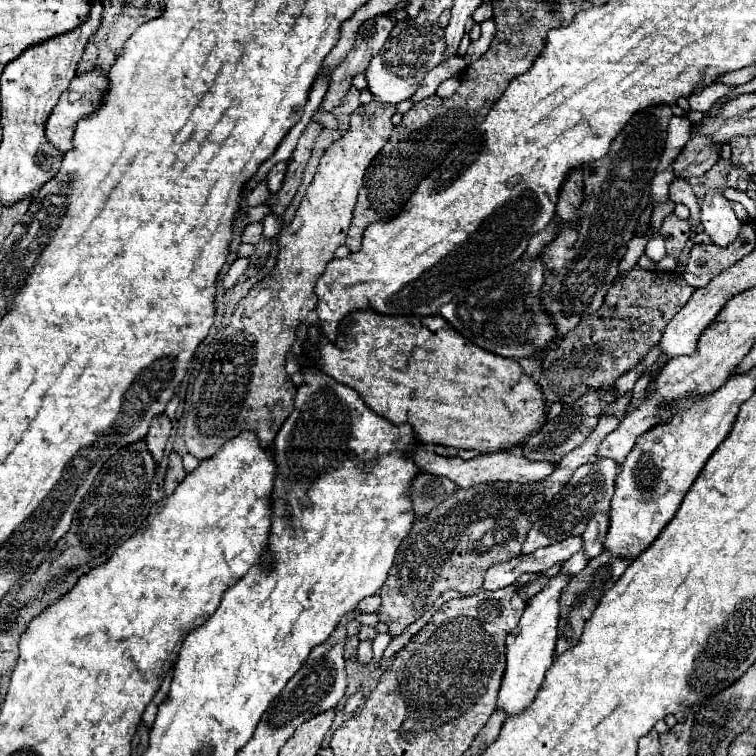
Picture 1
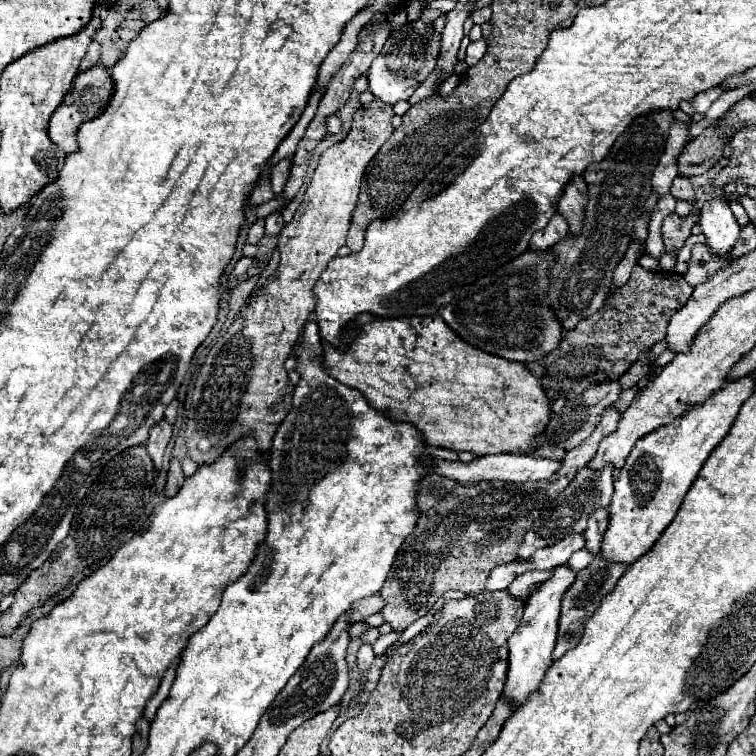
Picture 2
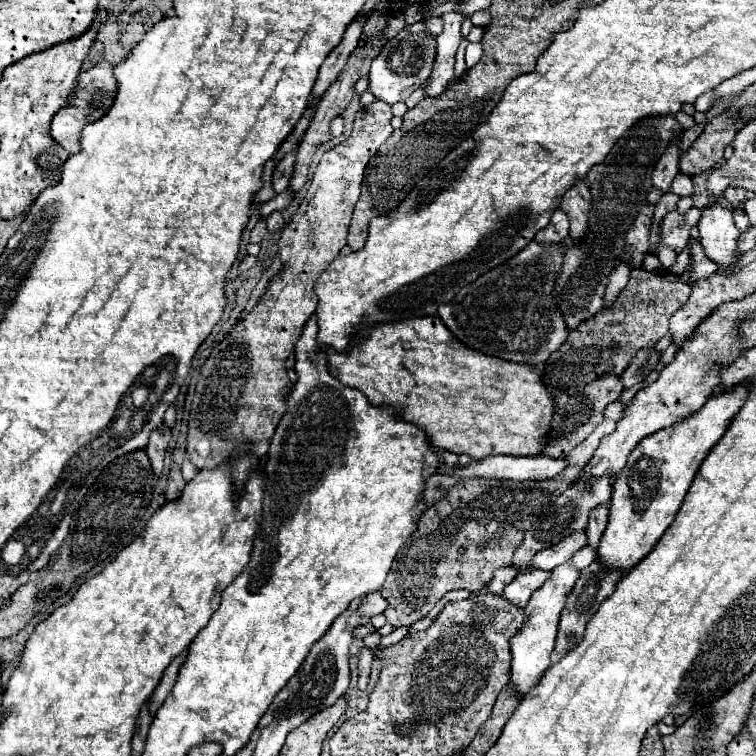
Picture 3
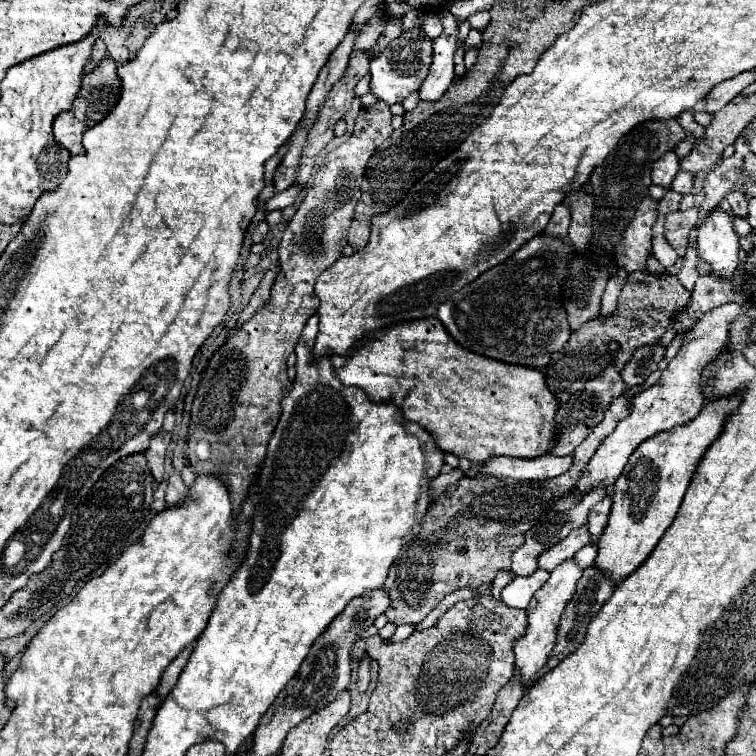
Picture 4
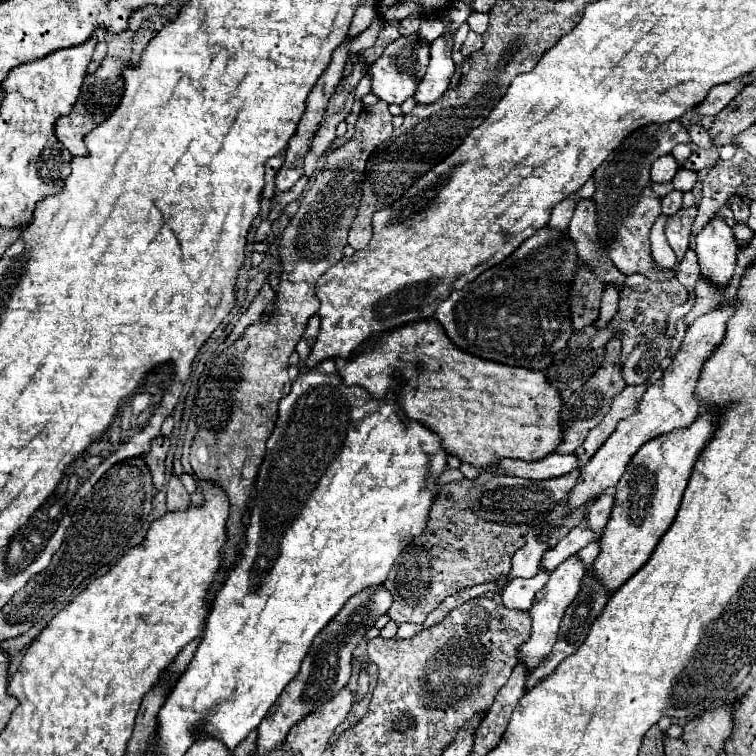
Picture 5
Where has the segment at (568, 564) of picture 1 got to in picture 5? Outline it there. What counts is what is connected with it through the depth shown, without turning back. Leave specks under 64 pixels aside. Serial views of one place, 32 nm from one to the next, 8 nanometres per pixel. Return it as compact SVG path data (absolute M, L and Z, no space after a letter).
M592 542L592 544L588 544L586 548L582 548L576 556L580 558L580 562L582 562L584 566L590 566L590 564L596 560L598 552L600 552L600 544L598 544L598 542Z

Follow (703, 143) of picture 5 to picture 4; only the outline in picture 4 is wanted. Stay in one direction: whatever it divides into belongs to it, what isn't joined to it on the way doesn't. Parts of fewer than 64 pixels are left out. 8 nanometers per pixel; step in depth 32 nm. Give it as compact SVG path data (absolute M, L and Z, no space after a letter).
M690 111L683 112L677 117L677 121L686 132L690 132L696 138L696 141L704 136L705 128L694 120L694 115Z

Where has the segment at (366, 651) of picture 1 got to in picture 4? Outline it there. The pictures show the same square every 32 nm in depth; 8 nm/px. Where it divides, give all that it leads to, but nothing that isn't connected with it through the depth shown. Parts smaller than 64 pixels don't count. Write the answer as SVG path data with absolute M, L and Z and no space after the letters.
M364 654L360 658L360 666L358 666L358 690L360 692L366 692L366 688L368 688L368 682L370 682L370 662L372 662L372 658L368 654Z

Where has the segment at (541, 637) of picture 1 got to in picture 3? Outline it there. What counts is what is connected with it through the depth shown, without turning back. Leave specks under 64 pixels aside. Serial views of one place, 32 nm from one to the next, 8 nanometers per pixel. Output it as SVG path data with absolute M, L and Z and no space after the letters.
M568 562L560 564L558 568L552 570L552 576L530 596L530 600L524 608L524 624L510 640L512 668L510 668L510 682L508 682L508 688L512 692L516 692L520 700L540 682L544 672L550 668L550 654L552 654L554 642L556 642L560 612L562 612L564 600L570 594L578 576L580 576L580 572L572 564L568 564Z

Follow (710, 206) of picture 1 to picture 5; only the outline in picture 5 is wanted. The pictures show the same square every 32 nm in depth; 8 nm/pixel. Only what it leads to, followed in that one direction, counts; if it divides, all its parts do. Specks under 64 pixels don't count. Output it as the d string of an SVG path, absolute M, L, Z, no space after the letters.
M714 216L696 236L696 254L702 276L726 286L736 268L738 242L722 216Z

